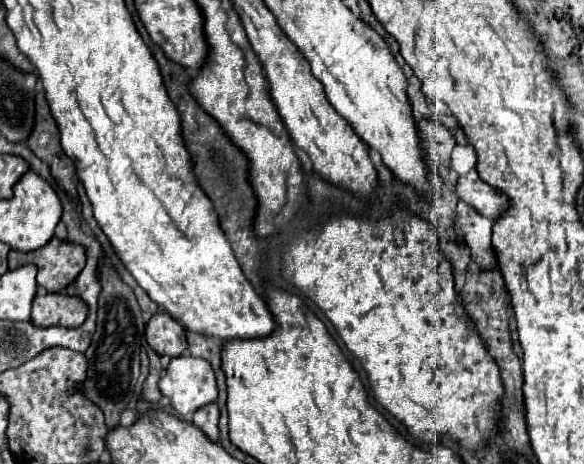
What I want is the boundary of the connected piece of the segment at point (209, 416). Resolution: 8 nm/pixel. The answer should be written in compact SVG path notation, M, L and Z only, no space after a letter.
M210 402L210 404L204 404L202 408L198 408L196 412L194 412L194 416L192 416L192 422L198 426L198 428L202 428L202 432L206 432L206 436L210 438L210 440L218 440L218 416L220 416L220 412L218 412L218 406L216 406L216 402Z

